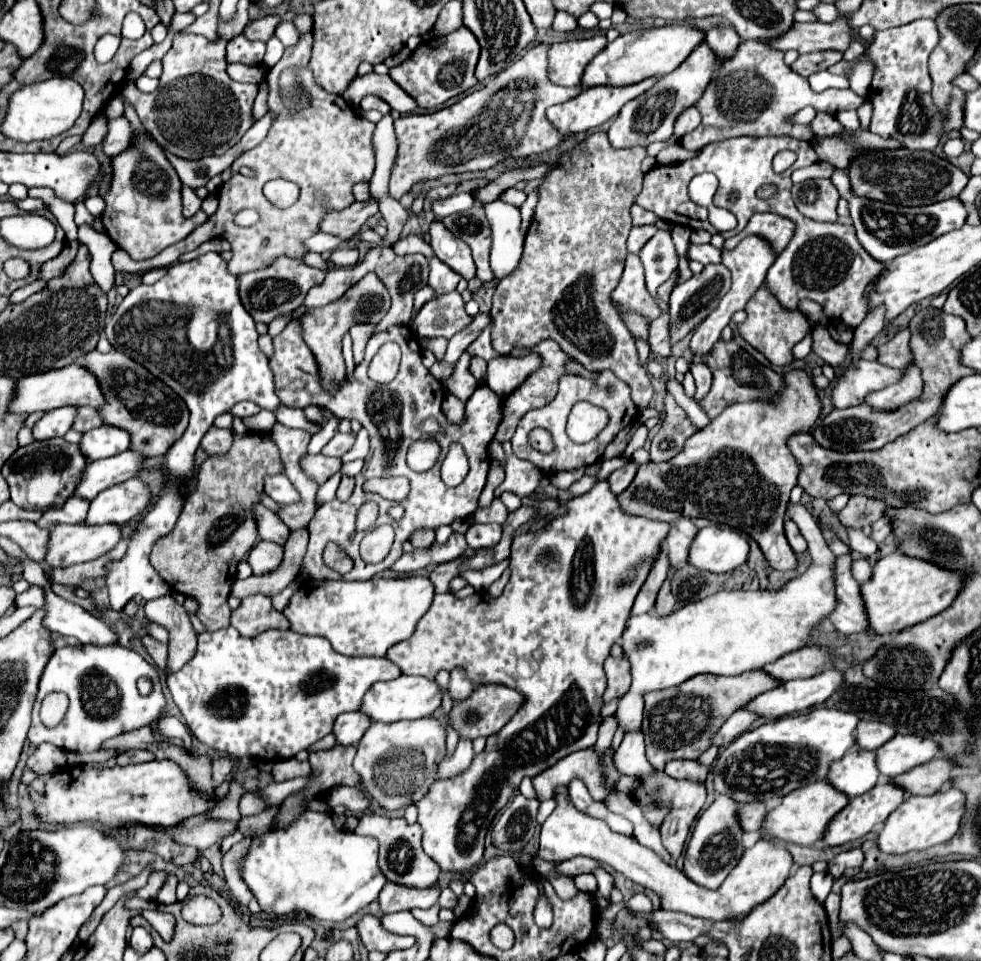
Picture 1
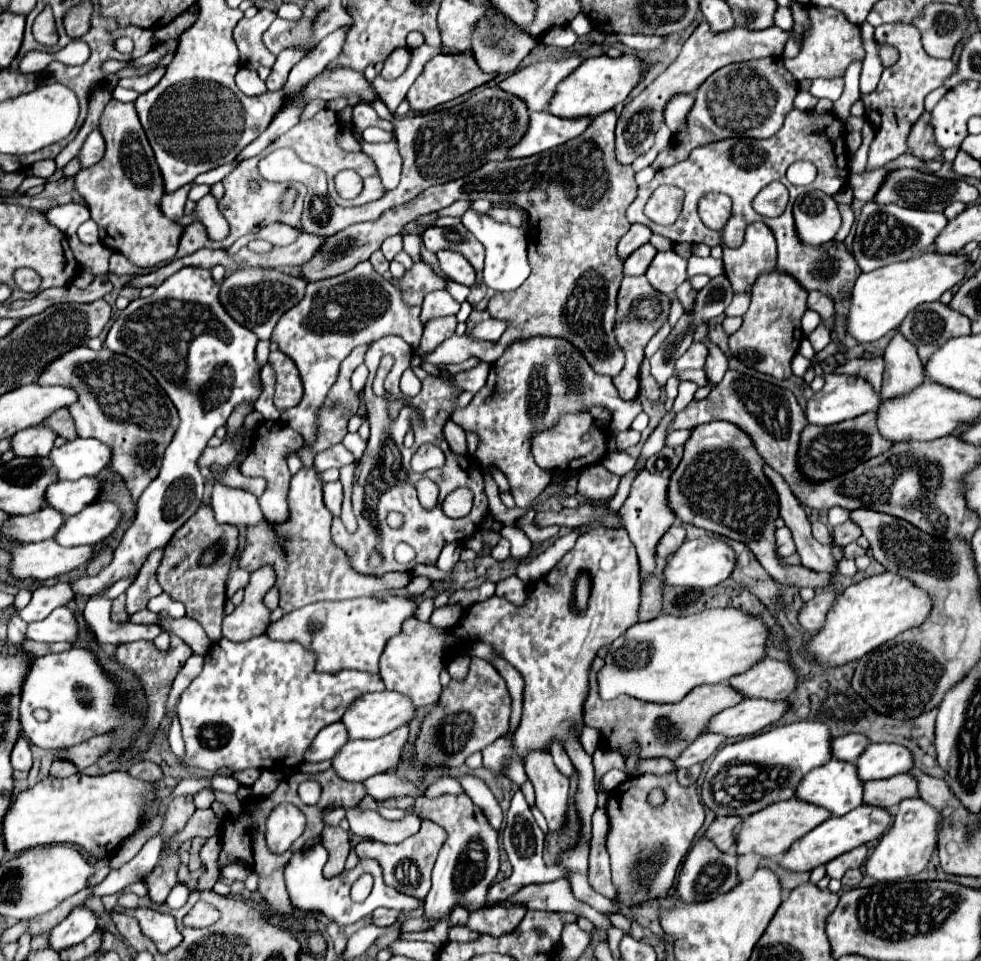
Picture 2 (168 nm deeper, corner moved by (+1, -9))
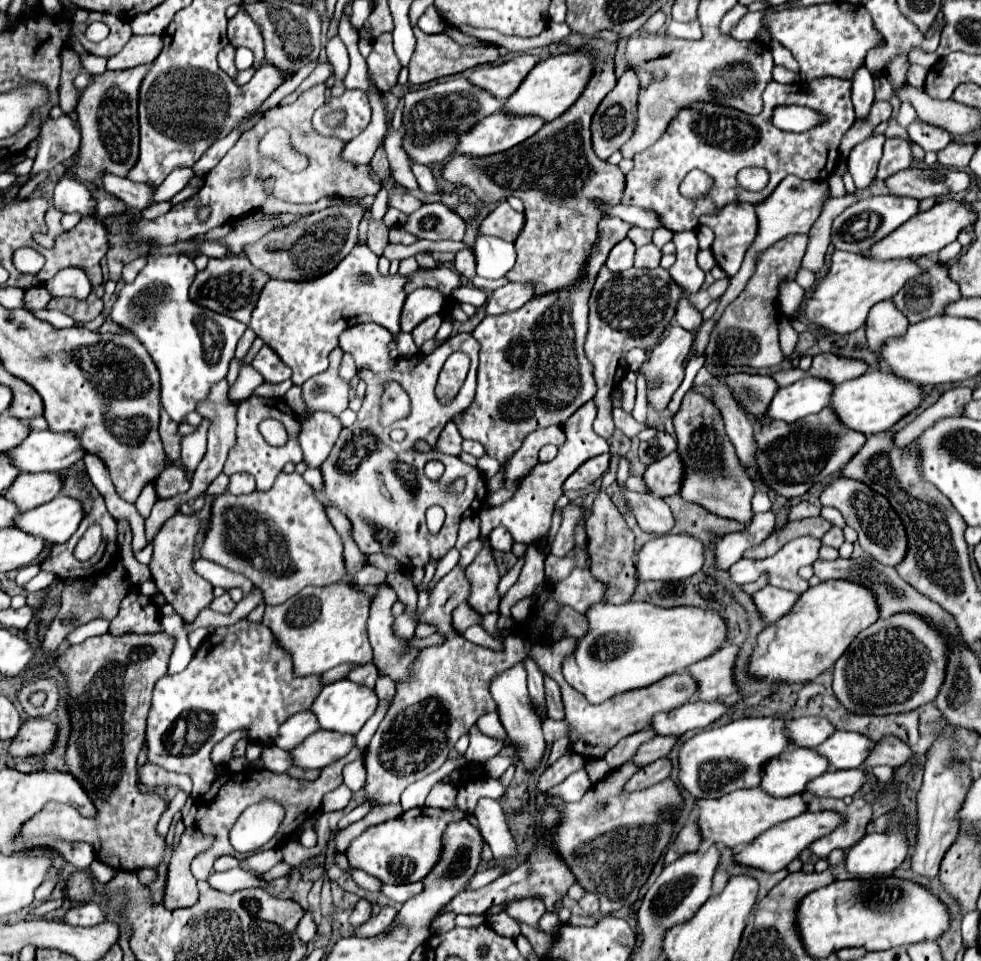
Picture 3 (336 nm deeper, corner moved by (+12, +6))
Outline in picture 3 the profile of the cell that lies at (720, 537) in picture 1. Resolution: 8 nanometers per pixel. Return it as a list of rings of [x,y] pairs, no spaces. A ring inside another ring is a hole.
[[[664,534],[650,540],[638,552],[638,576],[640,580],[684,580],[704,566],[704,544],[690,534]]]

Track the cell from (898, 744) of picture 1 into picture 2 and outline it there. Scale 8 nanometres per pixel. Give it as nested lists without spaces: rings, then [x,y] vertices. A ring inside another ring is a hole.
[[[871,743],[855,761],[861,781],[887,779],[899,773],[907,773],[913,767],[911,753],[895,743]]]

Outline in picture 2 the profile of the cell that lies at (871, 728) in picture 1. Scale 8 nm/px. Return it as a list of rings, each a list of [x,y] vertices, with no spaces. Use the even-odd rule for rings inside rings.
[[[849,733],[843,737],[835,737],[833,739],[833,757],[839,761],[849,761],[853,763],[869,745],[869,739],[865,735],[857,735],[857,733]]]

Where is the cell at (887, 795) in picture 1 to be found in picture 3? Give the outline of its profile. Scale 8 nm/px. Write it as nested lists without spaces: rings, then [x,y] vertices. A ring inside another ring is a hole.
[[[826,810],[826,812],[804,812],[798,818],[790,818],[770,830],[766,830],[764,834],[760,834],[746,850],[736,854],[736,862],[744,864],[744,866],[752,866],[752,868],[760,868],[764,872],[778,872],[782,868],[786,868],[792,860],[796,860],[800,856],[802,850],[806,850],[812,842],[816,842],[818,838],[834,832],[834,828],[842,826],[846,822],[846,816],[834,810]]]

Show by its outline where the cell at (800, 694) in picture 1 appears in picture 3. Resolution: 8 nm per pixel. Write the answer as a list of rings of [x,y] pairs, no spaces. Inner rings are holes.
[[[688,702],[672,712],[660,712],[652,720],[652,728],[658,734],[676,734],[682,736],[688,730],[706,728],[714,724],[718,718],[726,716],[732,706],[726,706],[722,702]]]

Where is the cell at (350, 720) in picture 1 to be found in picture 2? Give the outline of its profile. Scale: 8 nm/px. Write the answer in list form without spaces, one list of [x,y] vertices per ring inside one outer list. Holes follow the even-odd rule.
[[[333,723],[325,729],[321,729],[317,733],[317,737],[313,739],[309,751],[305,751],[305,759],[303,761],[311,761],[311,763],[319,763],[325,759],[331,759],[345,743],[349,741],[347,731],[343,727],[343,723]]]

